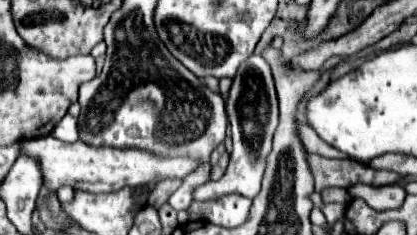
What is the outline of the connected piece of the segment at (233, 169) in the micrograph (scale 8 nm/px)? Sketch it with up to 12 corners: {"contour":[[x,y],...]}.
{"contour":[[259,54],[237,68],[225,98],[233,150],[199,202],[257,196],[279,110]]}

